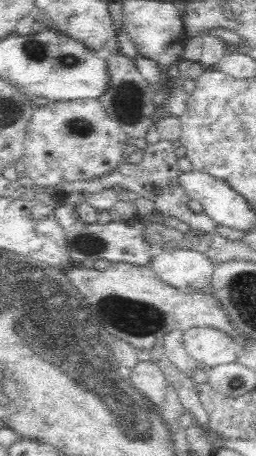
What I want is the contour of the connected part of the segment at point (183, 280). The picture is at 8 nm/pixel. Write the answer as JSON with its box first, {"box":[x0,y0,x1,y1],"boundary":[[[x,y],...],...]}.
{"box":[152,248,215,289],"boundary":[[[178,248],[170,255],[158,255],[152,267],[158,277],[172,287],[202,289],[210,285],[215,264],[210,256],[202,252]]]}

